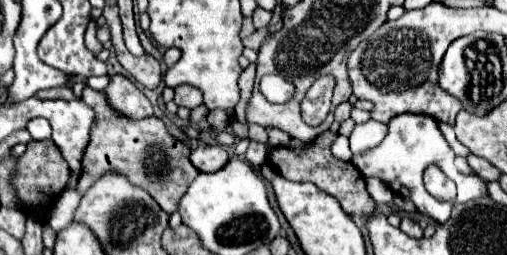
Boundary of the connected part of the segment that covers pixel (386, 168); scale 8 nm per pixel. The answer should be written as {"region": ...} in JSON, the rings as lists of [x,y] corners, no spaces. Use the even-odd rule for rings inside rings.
{"region":[[[399,114],[389,122],[389,132],[385,140],[361,154],[353,154],[351,162],[359,168],[359,172],[367,178],[379,178],[383,180],[395,194],[401,194],[403,198],[409,198],[415,208],[431,218],[437,224],[443,224],[451,216],[451,208],[457,202],[467,202],[475,200],[479,196],[487,196],[487,184],[479,176],[465,176],[459,174],[457,168],[453,166],[453,150],[443,138],[441,130],[437,128],[437,122],[431,116],[423,114]],[[429,164],[439,164],[439,168],[457,184],[457,198],[453,202],[439,202],[435,200],[423,186],[423,172]]]}

